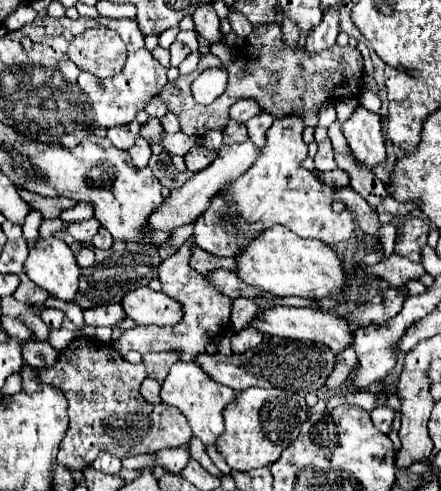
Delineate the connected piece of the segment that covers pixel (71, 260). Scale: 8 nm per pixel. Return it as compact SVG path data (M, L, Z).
M59 237L37 239L29 245L25 273L33 283L61 301L71 301L79 287L79 265L75 263L75 255Z

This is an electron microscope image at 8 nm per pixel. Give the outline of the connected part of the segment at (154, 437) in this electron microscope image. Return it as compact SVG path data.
M77 337L61 351L57 363L39 369L37 377L41 383L61 389L69 403L69 429L57 453L57 463L69 471L91 467L101 451L125 459L171 445L185 445L191 437L191 427L177 407L165 403L155 405L143 399L139 387L147 377L145 367L131 365L97 339Z

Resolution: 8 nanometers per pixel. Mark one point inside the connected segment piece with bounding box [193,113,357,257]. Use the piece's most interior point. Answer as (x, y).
(277, 190)

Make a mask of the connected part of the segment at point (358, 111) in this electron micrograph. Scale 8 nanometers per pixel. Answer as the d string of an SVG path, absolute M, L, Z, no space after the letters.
M357 105L353 115L341 127L351 151L365 167L371 169L385 159L381 117L377 113L365 109L363 105Z

